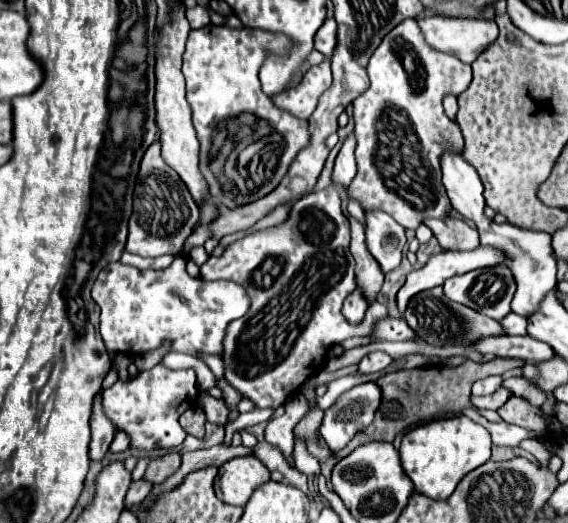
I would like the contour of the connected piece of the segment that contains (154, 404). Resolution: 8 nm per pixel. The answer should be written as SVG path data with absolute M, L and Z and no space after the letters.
M152 367L148 371L138 371L130 383L114 383L110 389L102 393L102 405L104 413L116 427L116 431L124 431L130 437L130 447L134 449L172 449L184 443L186 431L180 427L178 417L188 409L194 407L198 399L198 385L196 385L196 373L192 369L186 371L172 371L166 367Z

